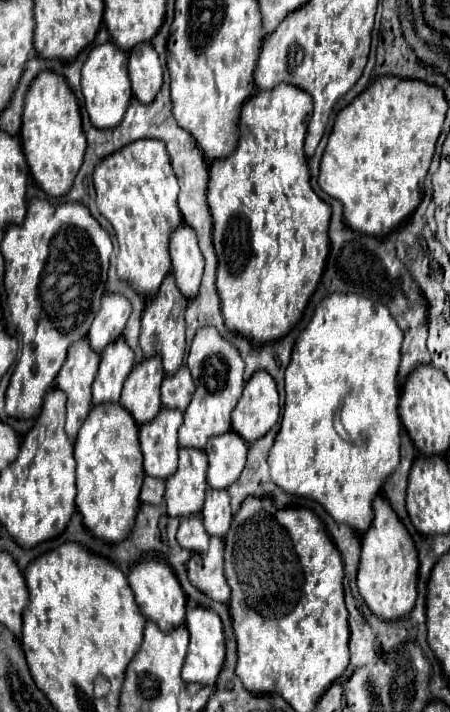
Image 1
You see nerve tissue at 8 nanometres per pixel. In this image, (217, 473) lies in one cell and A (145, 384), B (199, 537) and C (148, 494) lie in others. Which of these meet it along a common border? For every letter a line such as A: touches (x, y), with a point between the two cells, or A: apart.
A: apart
B: apart
C: apart

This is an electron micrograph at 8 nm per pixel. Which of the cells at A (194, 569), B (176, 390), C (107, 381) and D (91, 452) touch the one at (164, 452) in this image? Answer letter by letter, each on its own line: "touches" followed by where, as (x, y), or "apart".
A: apart
B: touches (173, 408)
C: apart
D: touches (141, 450)

